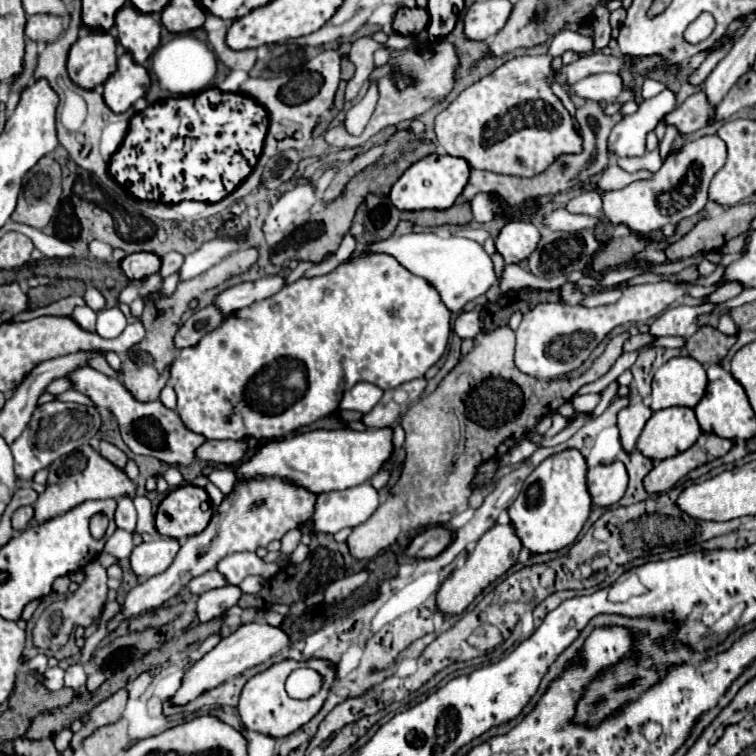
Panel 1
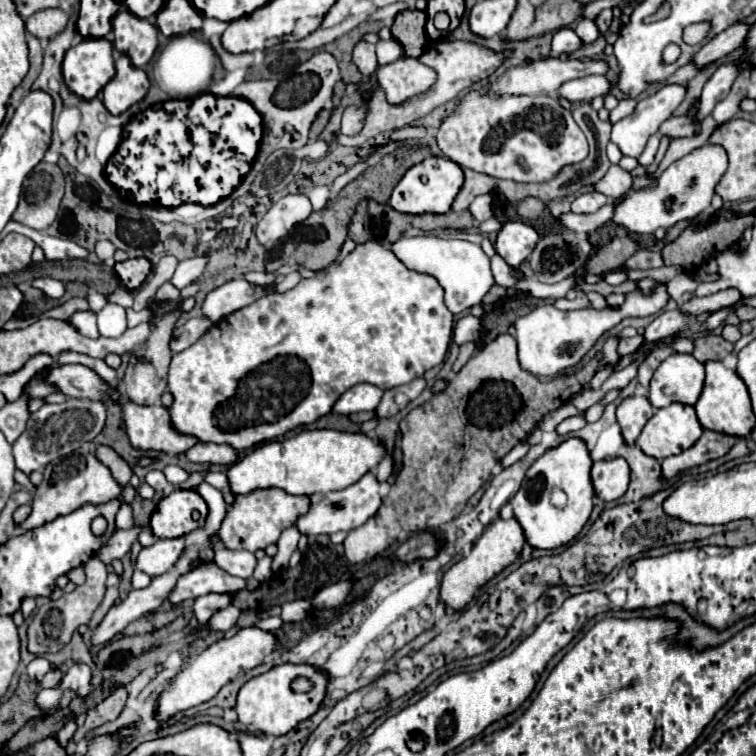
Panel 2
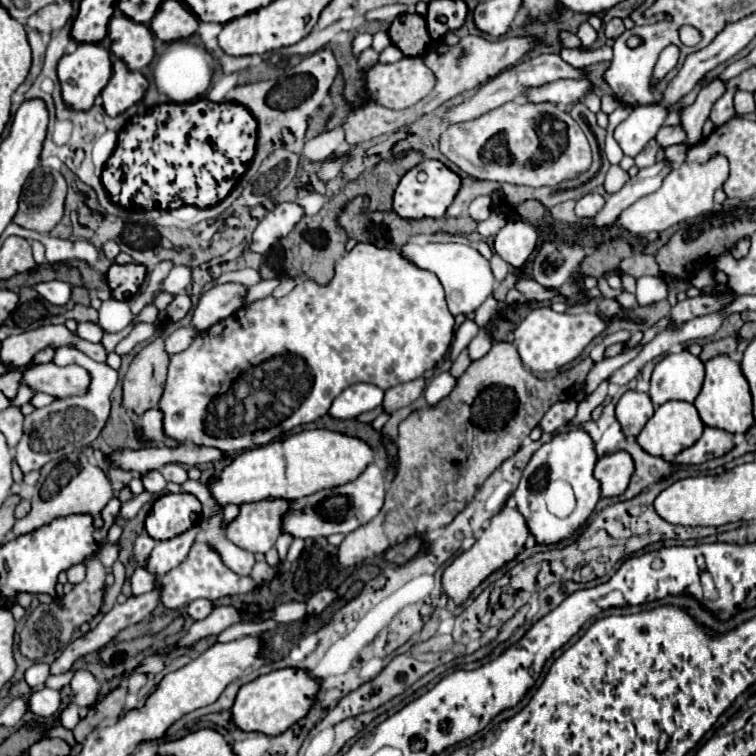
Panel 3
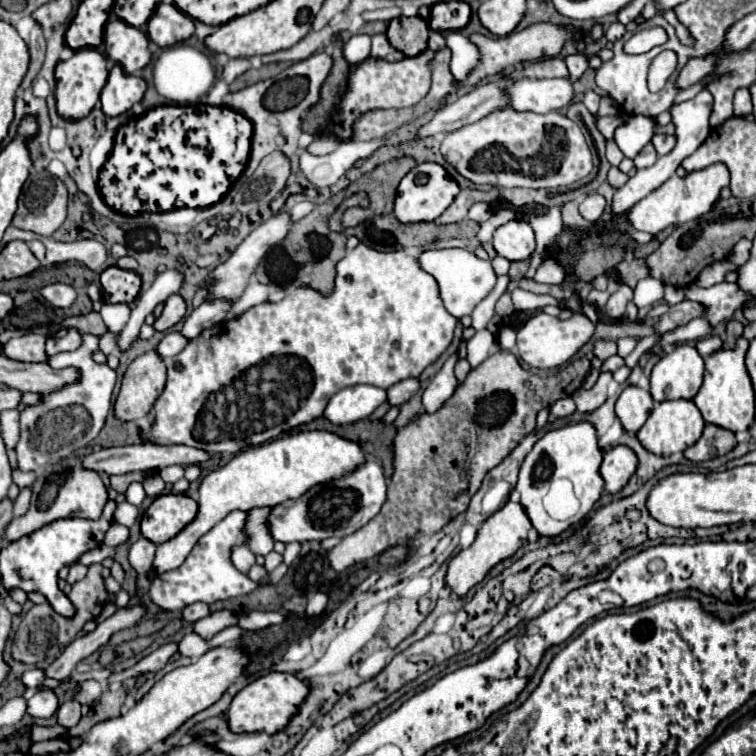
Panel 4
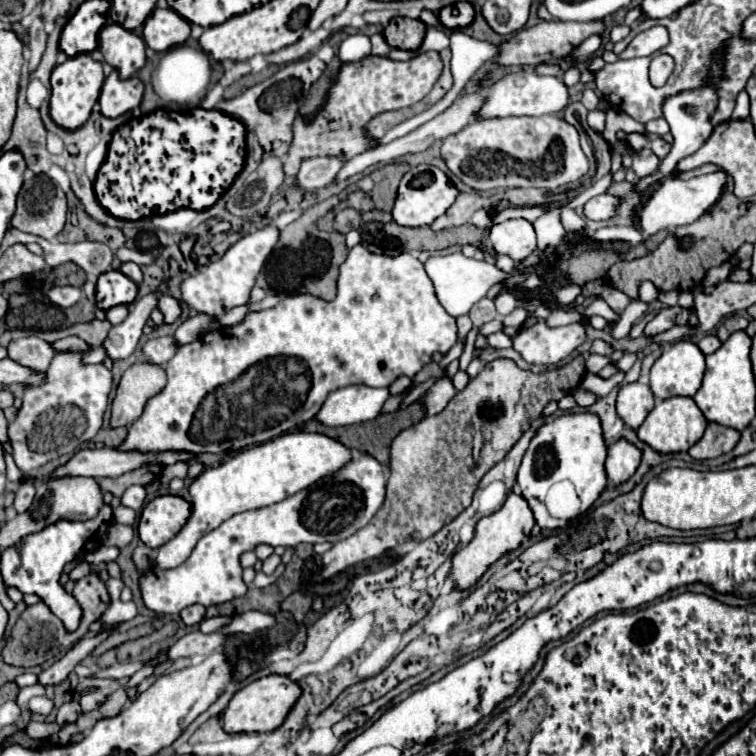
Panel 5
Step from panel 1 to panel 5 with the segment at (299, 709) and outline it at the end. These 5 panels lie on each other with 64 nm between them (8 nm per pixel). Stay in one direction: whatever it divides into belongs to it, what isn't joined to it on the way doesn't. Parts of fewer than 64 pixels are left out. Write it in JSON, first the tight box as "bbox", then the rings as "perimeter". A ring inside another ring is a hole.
{"bbox":[222,674,302,732],"perimeter":[[[270,674],[260,680],[254,680],[252,684],[248,684],[246,688],[238,690],[232,696],[228,708],[222,714],[224,730],[226,732],[272,732],[284,722],[294,702],[300,698],[300,694],[302,694],[302,688],[288,676]]]}

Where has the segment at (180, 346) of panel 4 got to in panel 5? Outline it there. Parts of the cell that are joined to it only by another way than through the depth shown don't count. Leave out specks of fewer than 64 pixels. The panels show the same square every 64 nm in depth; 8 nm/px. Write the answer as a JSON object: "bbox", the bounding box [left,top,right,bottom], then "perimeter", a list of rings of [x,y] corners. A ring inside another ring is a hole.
{"bbox":[144,336,178,364],"perimeter":[[[162,336],[162,338],[152,338],[144,344],[144,360],[152,364],[166,364],[178,350],[178,344],[174,336]]]}

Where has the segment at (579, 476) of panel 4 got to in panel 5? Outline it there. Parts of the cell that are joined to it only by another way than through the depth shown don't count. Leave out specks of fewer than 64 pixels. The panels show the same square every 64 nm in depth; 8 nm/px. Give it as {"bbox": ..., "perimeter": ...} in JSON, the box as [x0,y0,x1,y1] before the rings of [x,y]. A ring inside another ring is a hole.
{"bbox":[518,412,608,530],"perimeter":[[[566,412],[554,422],[544,424],[538,430],[538,434],[532,438],[530,448],[524,454],[524,460],[518,470],[518,486],[534,514],[536,524],[546,530],[556,530],[556,528],[566,526],[562,520],[552,518],[544,506],[546,492],[554,484],[554,480],[570,480],[576,488],[578,498],[582,500],[582,512],[586,512],[598,500],[600,492],[608,484],[604,460],[606,460],[606,444],[604,444],[600,420],[596,414],[590,414],[590,412],[568,414]]]}

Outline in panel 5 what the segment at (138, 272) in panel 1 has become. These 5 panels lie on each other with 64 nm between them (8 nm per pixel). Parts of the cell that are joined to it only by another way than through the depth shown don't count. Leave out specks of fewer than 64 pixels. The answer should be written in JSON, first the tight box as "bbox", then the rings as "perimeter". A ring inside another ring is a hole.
{"bbox":[96,270,138,310],"perimeter":[[[110,270],[100,274],[96,284],[96,302],[98,308],[108,310],[118,304],[132,304],[138,296],[138,286],[120,270]]]}

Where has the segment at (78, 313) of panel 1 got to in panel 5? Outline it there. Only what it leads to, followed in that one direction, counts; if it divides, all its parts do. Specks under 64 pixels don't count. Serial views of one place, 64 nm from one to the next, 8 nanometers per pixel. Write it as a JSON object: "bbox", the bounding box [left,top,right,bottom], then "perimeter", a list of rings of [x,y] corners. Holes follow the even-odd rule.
{"bbox":[8,352,112,472],"perimeter":[[[86,352],[56,354],[48,366],[48,382],[26,390],[18,418],[8,428],[14,462],[22,472],[36,472],[46,462],[76,452],[98,434],[112,390],[112,372],[104,364],[84,364],[84,354]]]}

